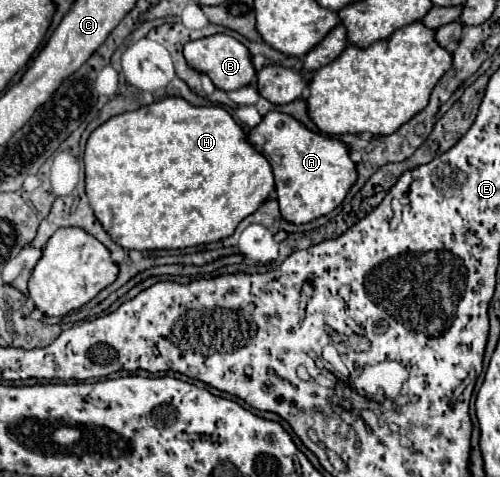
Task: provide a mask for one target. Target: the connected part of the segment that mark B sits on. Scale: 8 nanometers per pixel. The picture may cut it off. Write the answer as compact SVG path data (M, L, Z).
M217 33L217 35L211 35L211 37L189 41L183 49L183 55L193 69L207 73L211 77L211 81L215 83L215 87L223 89L223 91L241 89L241 87L249 85L257 75L249 49L241 41L237 41L235 37L231 37L227 33Z

